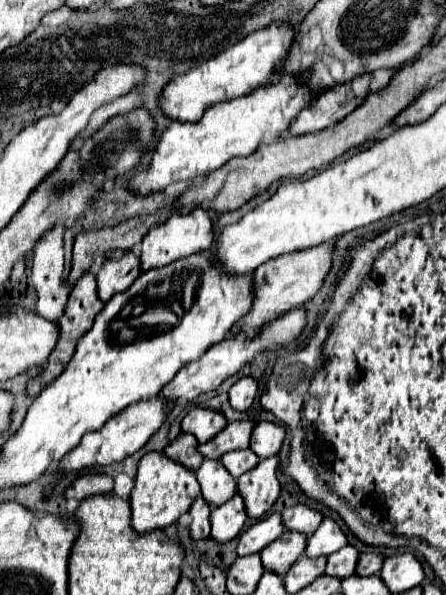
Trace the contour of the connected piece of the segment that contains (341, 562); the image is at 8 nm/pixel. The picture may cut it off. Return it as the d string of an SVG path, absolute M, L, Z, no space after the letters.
M345 545L345 547L339 549L337 553L329 555L325 573L327 573L327 575L337 575L337 577L345 579L345 577L349 577L349 575L355 573L357 561L359 561L359 551L357 551L357 547L355 547L355 545Z

